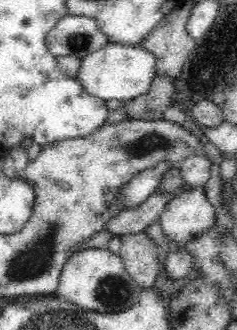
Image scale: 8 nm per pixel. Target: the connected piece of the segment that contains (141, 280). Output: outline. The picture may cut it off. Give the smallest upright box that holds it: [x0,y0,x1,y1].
[120,233,161,289]

